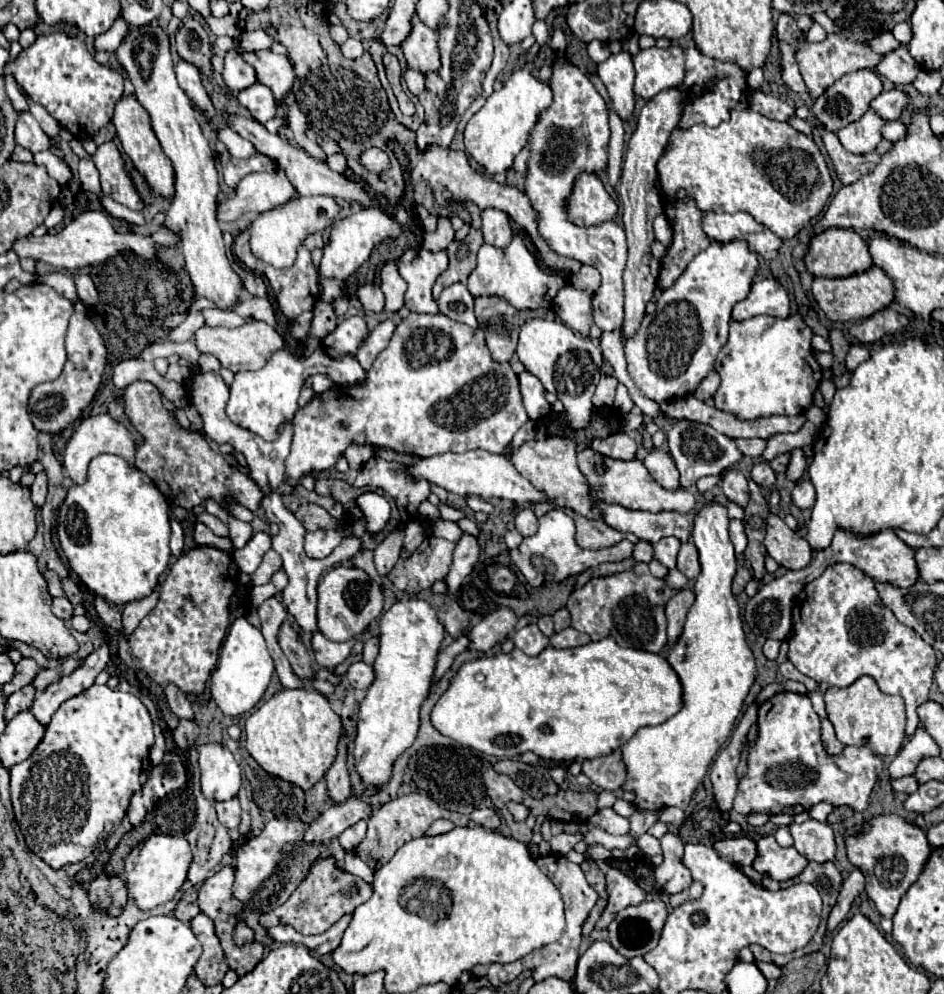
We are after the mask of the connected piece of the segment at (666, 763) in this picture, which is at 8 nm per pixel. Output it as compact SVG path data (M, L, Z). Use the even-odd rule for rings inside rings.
M714 503L702 507L694 519L692 541L700 555L700 575L694 583L696 601L688 611L680 639L668 649L668 663L678 673L684 687L684 707L656 727L638 729L622 747L622 761L626 765L622 789L636 793L632 805L638 811L688 807L712 757L734 729L748 689L756 679L754 655L746 643L740 607L730 589L736 573L736 557L728 537L728 515L724 505Z

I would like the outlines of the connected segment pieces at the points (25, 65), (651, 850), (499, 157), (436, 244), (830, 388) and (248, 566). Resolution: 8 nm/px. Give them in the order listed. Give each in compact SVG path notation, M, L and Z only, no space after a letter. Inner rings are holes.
M64 31L38 35L32 47L24 49L18 59L6 63L6 73L12 73L26 95L44 105L48 113L78 139L92 137L112 119L124 85L120 73L94 61L94 55L80 37L68 37Z
M644 833L644 835L638 839L638 847L642 849L644 855L658 855L658 853L662 853L660 841L658 841L656 837L648 835L648 833Z
M526 69L514 71L510 79L502 85L502 89L494 91L486 99L484 107L478 113L474 113L472 119L468 121L464 129L466 151L470 153L470 157L478 161L478 165L486 169L486 173L490 175L504 173L506 169L510 169L516 153L520 153L520 149L526 145L526 137L530 129L536 125L538 113L542 109L548 109L550 101L552 91L544 81L540 81Z
M448 217L438 219L438 229L434 233L426 233L422 239L422 247L428 251L444 251L454 241L454 229Z
M824 379L824 381L820 383L820 393L824 395L824 411L828 411L828 405L830 405L830 401L832 401L832 397L834 397L834 393L836 393L834 383L832 383L830 379Z
M258 531L242 549L234 551L232 555L236 557L236 565L242 573L254 573L268 549L270 549L270 535L266 531Z

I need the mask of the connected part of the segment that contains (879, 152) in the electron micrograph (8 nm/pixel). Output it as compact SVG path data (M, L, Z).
M824 129L824 145L834 163L836 175L844 185L850 185L850 183L858 181L860 177L864 177L866 173L870 173L878 165L882 155L892 149L892 141L882 139L880 145L876 147L876 151L872 151L868 155L854 155L854 153L848 153L840 145L838 137L832 131L826 131L826 129Z

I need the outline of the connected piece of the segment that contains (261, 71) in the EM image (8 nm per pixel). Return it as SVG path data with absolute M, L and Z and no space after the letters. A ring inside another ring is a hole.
M264 49L256 53L244 53L242 57L248 65L254 67L256 79L272 89L278 103L290 93L294 83L294 67L286 55L276 55Z

